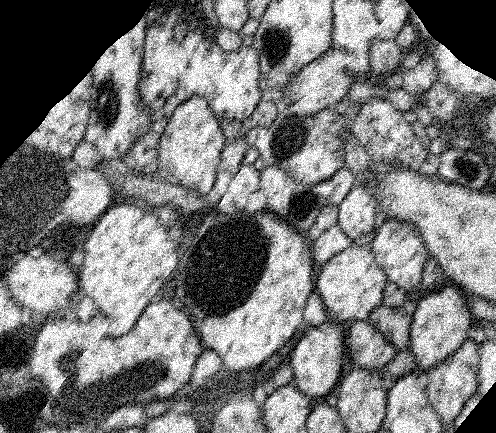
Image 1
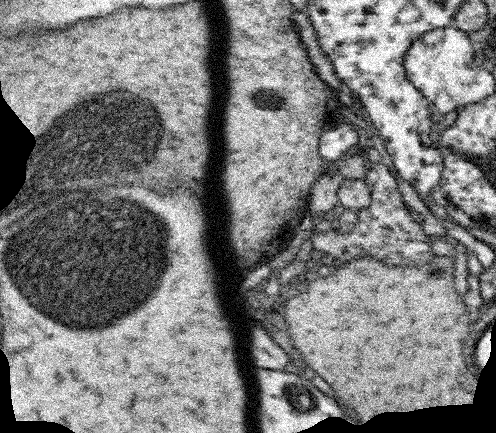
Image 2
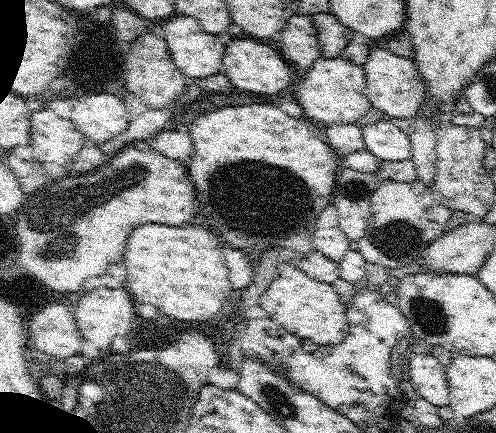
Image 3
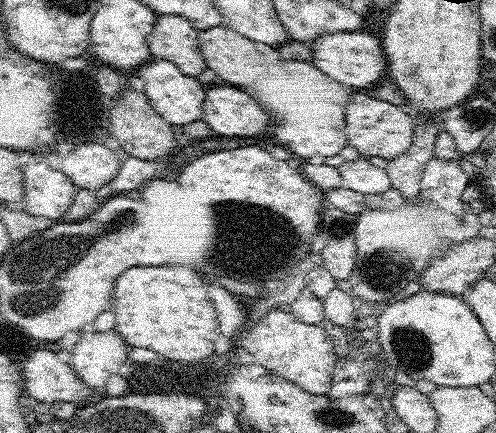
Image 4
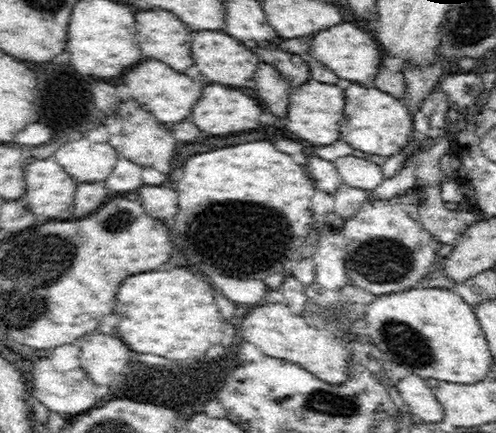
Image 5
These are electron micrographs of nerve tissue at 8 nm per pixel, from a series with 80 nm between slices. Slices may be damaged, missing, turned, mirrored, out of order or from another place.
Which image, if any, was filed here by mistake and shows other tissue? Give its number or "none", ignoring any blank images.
2

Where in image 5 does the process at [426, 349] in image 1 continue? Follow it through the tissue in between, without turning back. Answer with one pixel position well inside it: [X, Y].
[353, 55]

